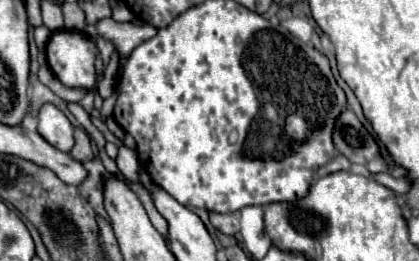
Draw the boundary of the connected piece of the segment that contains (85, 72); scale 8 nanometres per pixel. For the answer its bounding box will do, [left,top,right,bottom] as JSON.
[48,31,98,89]

